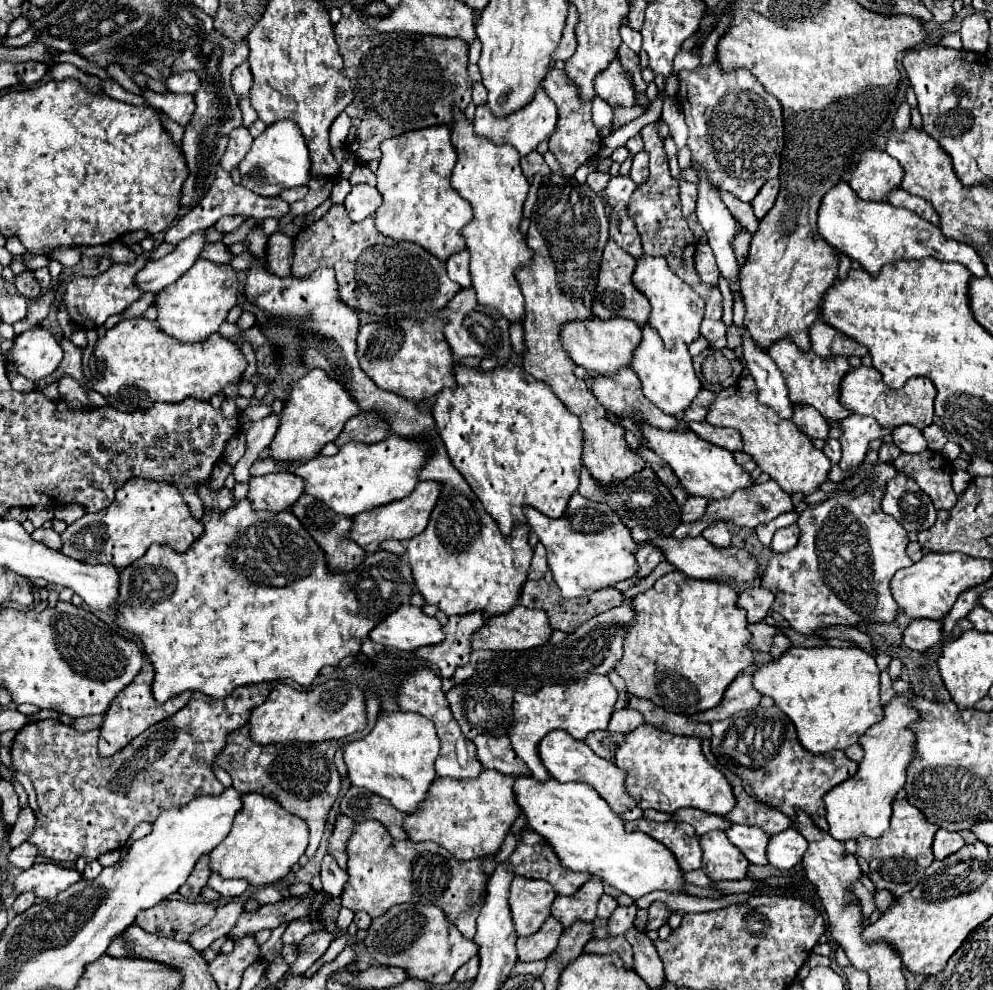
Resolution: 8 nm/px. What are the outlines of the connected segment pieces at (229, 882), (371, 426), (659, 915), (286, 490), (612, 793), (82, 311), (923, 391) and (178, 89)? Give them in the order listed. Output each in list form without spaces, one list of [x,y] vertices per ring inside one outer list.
[[[213,873],[211,879],[209,879],[209,887],[215,889],[221,897],[235,899],[235,897],[241,897],[247,891],[249,883],[243,881],[243,879],[223,879],[217,873]]]
[[[361,413],[351,417],[341,435],[335,439],[337,447],[343,447],[349,441],[359,441],[359,443],[379,443],[389,435],[389,425],[381,421],[375,413]]]
[[[655,901],[651,907],[649,907],[649,925],[645,931],[651,931],[651,929],[659,929],[661,925],[665,925],[671,917],[671,909],[663,903],[663,901]]]
[[[269,473],[263,477],[251,477],[247,499],[255,511],[285,511],[303,495],[303,479],[289,473]]]
[[[555,729],[553,733],[547,733],[545,739],[541,739],[541,745],[537,747],[537,753],[545,765],[545,769],[549,771],[549,775],[561,783],[567,781],[581,781],[591,785],[611,807],[613,813],[623,813],[627,809],[633,809],[637,805],[637,799],[629,797],[625,791],[625,771],[621,771],[619,767],[615,767],[615,763],[595,755],[583,741],[573,739],[567,731],[563,729]]]
[[[135,257],[133,263],[111,263],[111,267],[99,277],[77,277],[67,283],[63,305],[69,311],[69,317],[79,327],[101,327],[107,317],[123,313],[133,301],[143,293],[135,287],[135,275],[145,265],[145,257]]]
[[[857,367],[849,369],[845,379],[841,381],[841,405],[853,413],[871,415],[879,421],[879,425],[893,429],[903,423],[909,423],[913,427],[927,427],[933,421],[933,401],[935,401],[935,387],[925,377],[913,377],[905,383],[903,389],[889,389],[881,373],[877,373],[873,367]]]
[[[181,71],[167,79],[167,87],[171,93],[195,93],[201,85],[201,79],[193,71]]]

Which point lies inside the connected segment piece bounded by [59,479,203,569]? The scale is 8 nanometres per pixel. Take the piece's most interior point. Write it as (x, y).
(144, 512)

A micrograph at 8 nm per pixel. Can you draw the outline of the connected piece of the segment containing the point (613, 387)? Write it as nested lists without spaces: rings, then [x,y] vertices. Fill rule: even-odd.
[[[621,367],[617,375],[593,375],[591,393],[597,397],[597,401],[607,407],[613,413],[623,413],[631,417],[633,411],[641,415],[643,421],[651,423],[659,429],[675,429],[679,419],[665,415],[659,407],[653,407],[649,399],[641,393],[639,377],[631,367]]]

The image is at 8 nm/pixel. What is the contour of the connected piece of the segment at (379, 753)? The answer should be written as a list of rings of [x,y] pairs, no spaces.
[[[379,711],[375,727],[359,741],[343,743],[343,761],[349,769],[351,785],[365,787],[381,795],[403,813],[413,813],[425,799],[435,775],[435,759],[439,755],[439,737],[433,721],[407,711]]]

